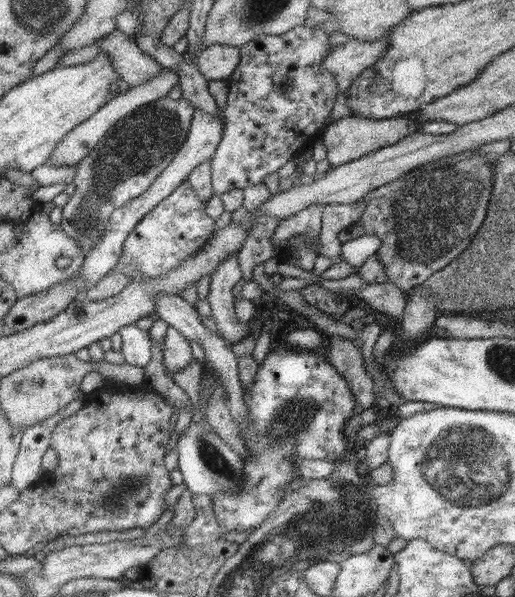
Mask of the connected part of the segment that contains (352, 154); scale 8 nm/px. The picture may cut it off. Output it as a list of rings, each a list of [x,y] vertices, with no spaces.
[[[345,116],[335,122],[329,123],[321,134],[321,142],[326,148],[326,159],[331,167],[345,164],[349,161],[375,151],[381,147],[393,144],[403,137],[417,131],[417,124],[409,118],[394,117],[389,119],[365,119],[361,116]]]

